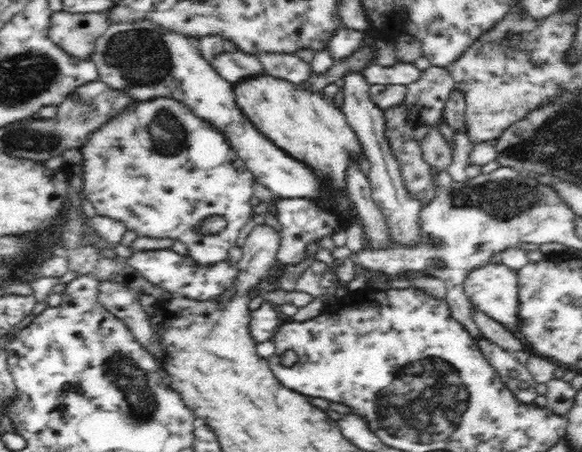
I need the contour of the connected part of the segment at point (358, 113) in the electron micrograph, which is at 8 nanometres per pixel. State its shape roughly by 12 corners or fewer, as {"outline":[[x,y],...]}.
{"outline":[[361,73],[340,108],[371,164],[371,196],[393,241],[417,246],[422,201],[404,186],[383,111]]}

